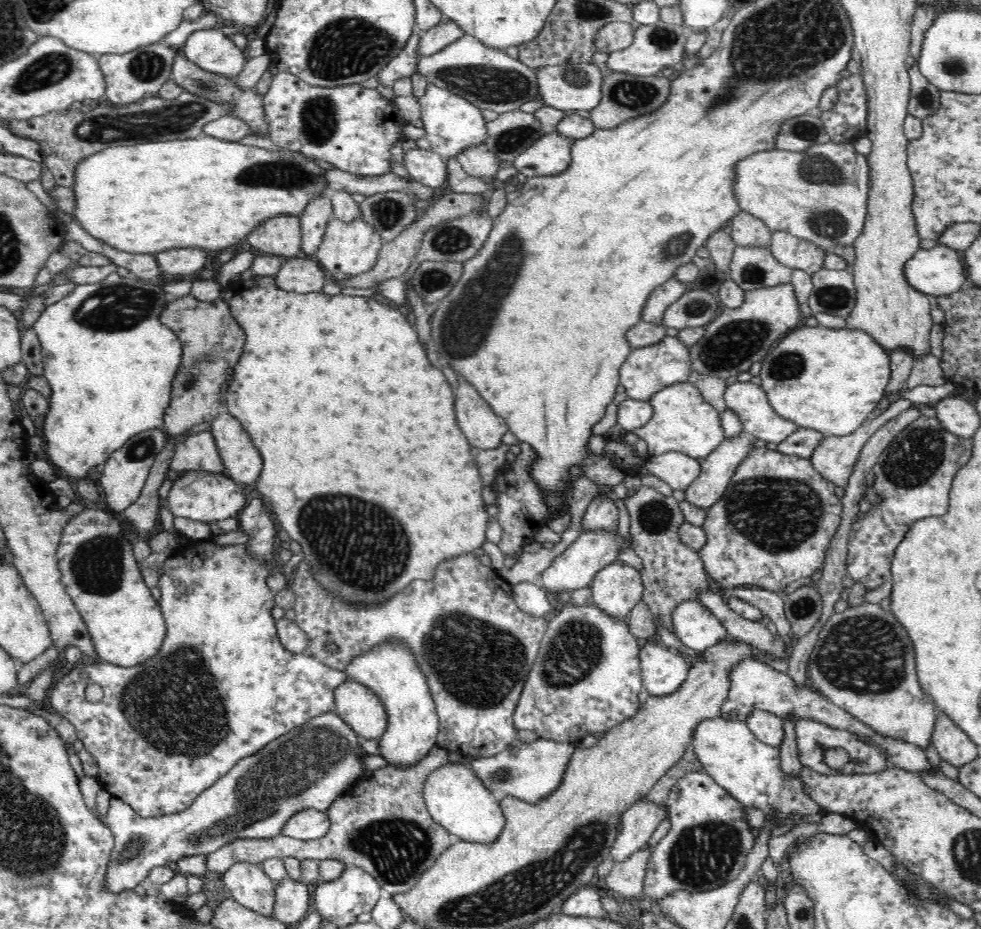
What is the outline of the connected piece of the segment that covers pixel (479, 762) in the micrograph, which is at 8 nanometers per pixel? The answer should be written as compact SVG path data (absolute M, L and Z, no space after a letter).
M537 737L534 742L502 750L494 756L473 759L470 762L470 767L482 781L482 784L485 784L485 787L489 788L495 796L500 797L506 793L512 793L512 795L522 797L526 801L537 801L559 784L566 754L570 750L570 744Z

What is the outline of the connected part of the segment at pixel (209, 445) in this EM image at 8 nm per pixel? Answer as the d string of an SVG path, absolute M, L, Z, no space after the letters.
M210 431L181 437L174 446L175 452L165 474L166 479L178 479L190 471L229 477L218 454L218 447Z

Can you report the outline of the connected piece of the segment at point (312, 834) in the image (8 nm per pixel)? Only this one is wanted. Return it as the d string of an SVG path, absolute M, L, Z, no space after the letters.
M314 809L295 813L281 831L284 836L298 840L317 840L328 830L328 819L324 812Z

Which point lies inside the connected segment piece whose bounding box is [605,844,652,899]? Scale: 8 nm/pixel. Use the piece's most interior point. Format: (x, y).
(627, 877)

